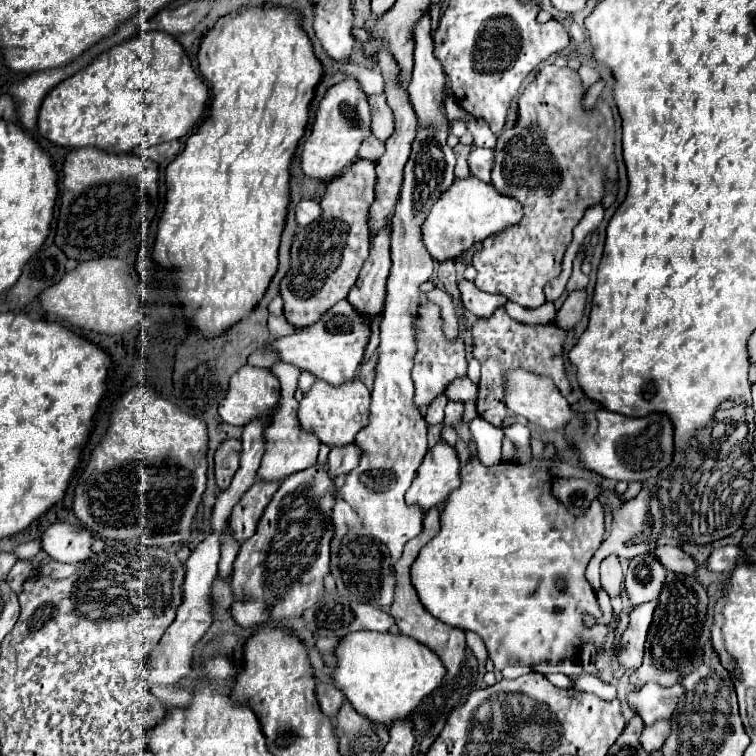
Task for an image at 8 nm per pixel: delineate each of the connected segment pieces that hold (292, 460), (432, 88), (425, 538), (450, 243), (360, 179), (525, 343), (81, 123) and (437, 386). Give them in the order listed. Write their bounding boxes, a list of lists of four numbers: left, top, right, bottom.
[[257,362,319,482],[407,12,449,130],[389,510,477,754],[421,176,523,262],[281,158,375,330],[473,308,569,428],[37,32,207,152],[413,302,467,410]]

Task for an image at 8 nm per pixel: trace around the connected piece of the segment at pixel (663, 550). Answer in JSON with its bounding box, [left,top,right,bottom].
[649,546,695,574]

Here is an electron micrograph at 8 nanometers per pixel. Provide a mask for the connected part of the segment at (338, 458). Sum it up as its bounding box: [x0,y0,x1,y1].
[325,444,359,478]

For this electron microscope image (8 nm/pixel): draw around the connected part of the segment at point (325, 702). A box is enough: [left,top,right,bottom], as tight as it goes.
[315,684,345,718]

